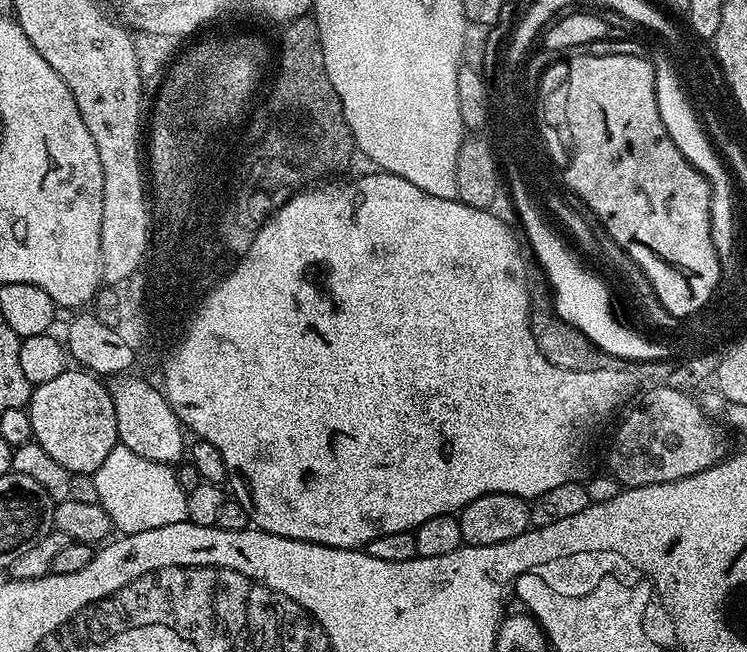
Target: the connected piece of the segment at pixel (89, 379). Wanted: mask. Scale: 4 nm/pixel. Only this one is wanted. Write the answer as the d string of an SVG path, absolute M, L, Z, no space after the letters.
M69 370L58 374L58 378L53 378L51 382L35 385L32 389L32 398L28 401L26 407L30 414L30 426L32 427L32 438L35 443L42 446L42 450L46 450L46 454L50 454L50 458L54 458L54 462L58 462L62 466L66 466L66 470L70 473L86 472L95 474L98 466L102 466L102 462L106 462L106 454L110 454L110 450L118 447L118 437L116 435L116 415L114 414L114 402L112 401L112 393L106 387L105 381L97 378L93 373L87 370Z

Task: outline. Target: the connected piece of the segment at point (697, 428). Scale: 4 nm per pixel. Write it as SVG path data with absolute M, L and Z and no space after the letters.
M667 386L642 397L639 411L628 417L620 430L616 450L612 452L613 468L619 472L624 488L681 480L720 463L729 455L728 432L691 398L689 393Z

